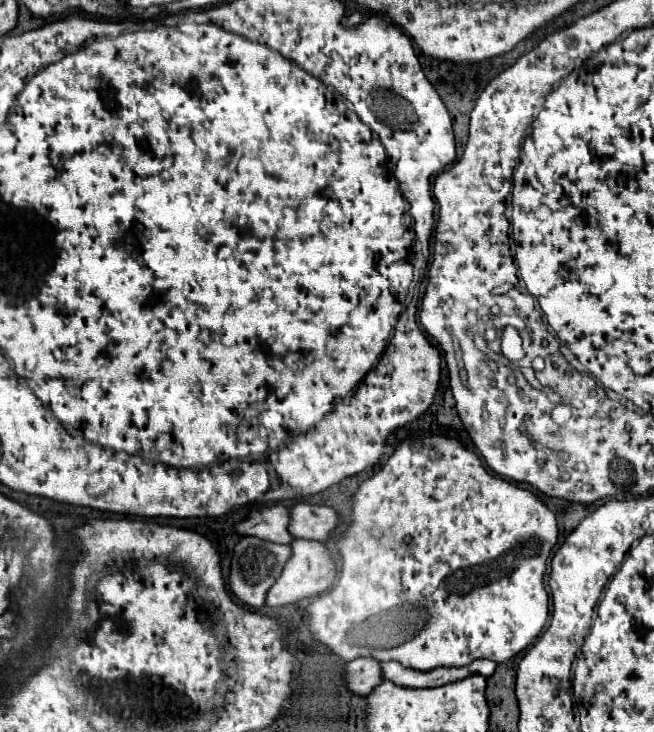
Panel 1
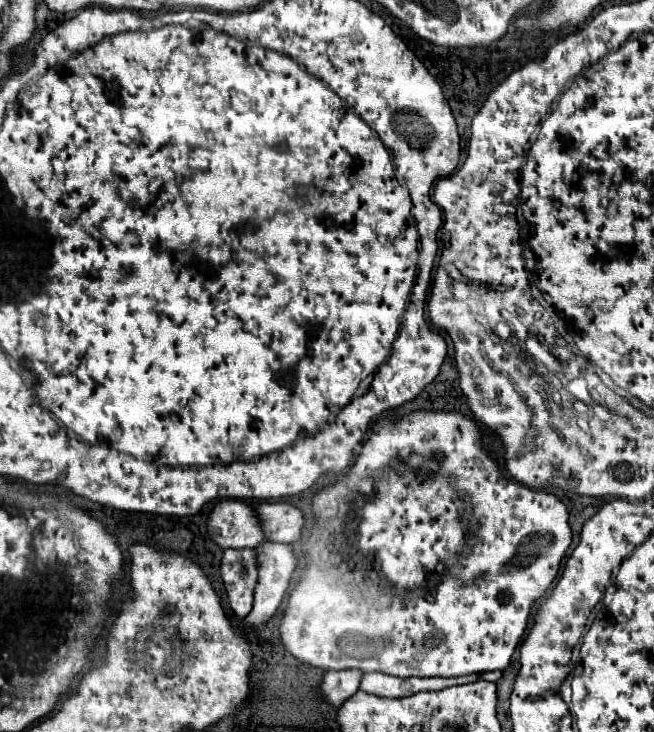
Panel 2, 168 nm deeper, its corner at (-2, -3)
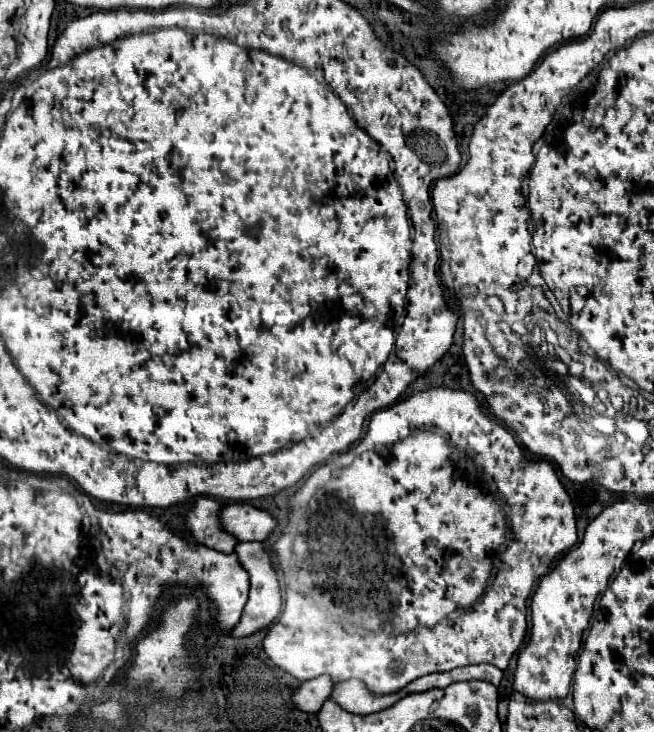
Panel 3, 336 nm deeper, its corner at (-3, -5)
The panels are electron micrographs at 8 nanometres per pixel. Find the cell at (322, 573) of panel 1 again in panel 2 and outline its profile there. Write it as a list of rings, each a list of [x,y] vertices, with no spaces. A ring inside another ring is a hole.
[[[265,543],[257,547],[259,551],[259,585],[255,589],[253,611],[245,617],[247,625],[259,625],[269,621],[281,605],[285,591],[289,587],[291,575],[297,569],[297,557],[291,545]]]

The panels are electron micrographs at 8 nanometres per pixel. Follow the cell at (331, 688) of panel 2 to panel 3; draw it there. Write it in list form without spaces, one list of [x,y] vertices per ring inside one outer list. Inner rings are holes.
[[[328,675],[324,677],[316,677],[312,681],[304,681],[300,683],[298,689],[292,691],[292,701],[296,705],[296,709],[304,711],[304,713],[316,713],[322,703],[330,697],[334,683]]]

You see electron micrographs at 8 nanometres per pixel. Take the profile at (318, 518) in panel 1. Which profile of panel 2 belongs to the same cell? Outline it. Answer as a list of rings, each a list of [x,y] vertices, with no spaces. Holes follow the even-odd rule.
[[[259,503],[255,505],[261,517],[265,535],[277,543],[297,543],[303,535],[305,517],[289,503]]]

